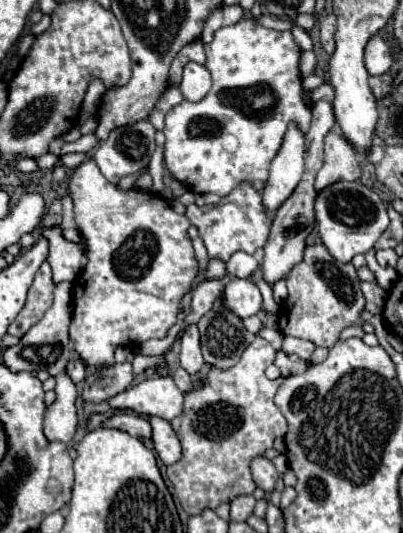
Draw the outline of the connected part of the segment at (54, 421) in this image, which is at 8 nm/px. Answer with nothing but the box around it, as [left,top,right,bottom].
[43,373,77,445]

